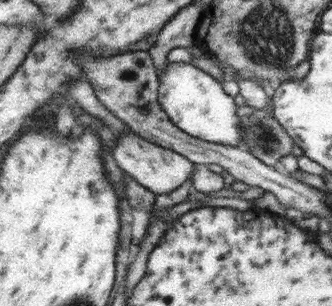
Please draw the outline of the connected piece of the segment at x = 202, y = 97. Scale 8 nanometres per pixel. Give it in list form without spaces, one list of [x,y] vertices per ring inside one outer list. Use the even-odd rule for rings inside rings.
[[[168,62],[166,68],[159,72],[159,78],[159,105],[176,128],[204,142],[246,149],[241,144],[244,134],[233,96],[225,94],[223,86],[213,76],[191,63]]]

